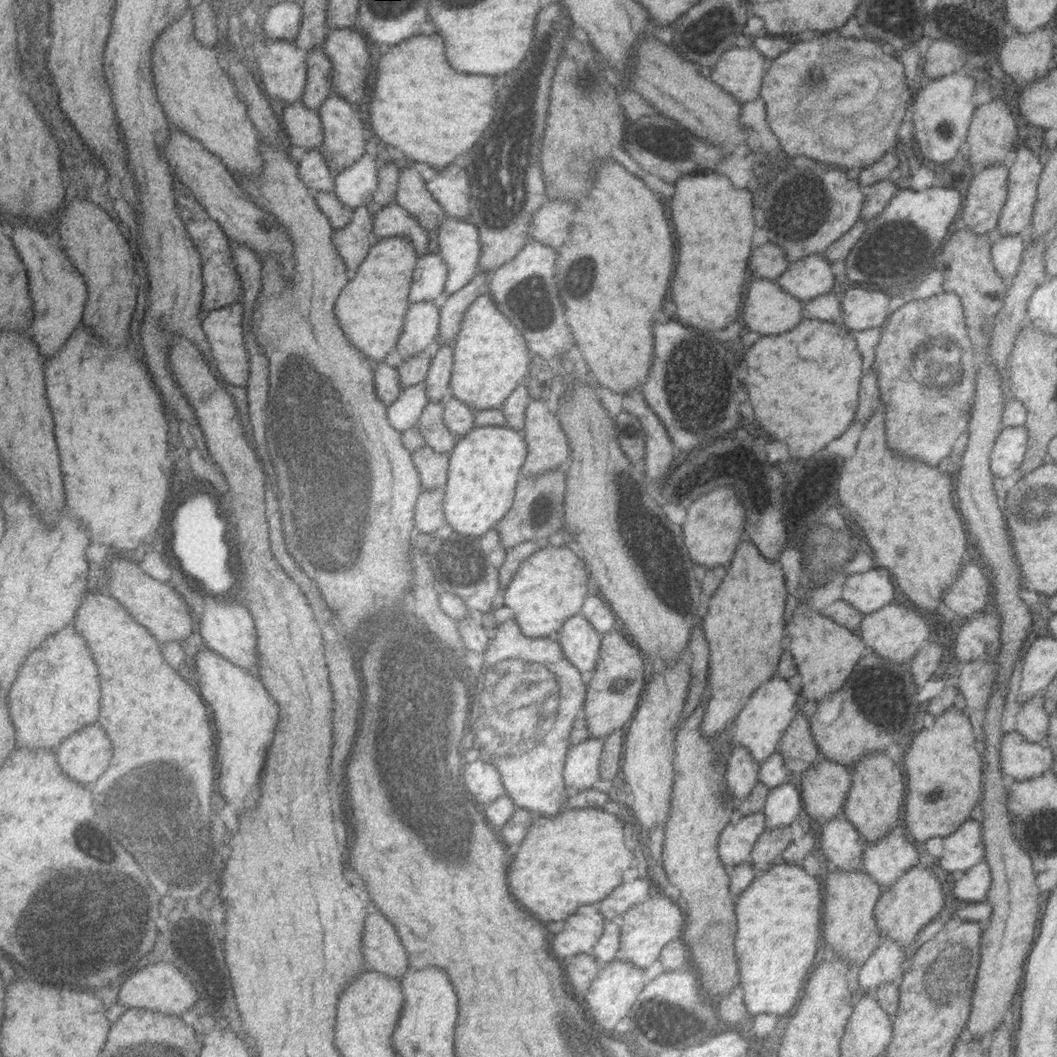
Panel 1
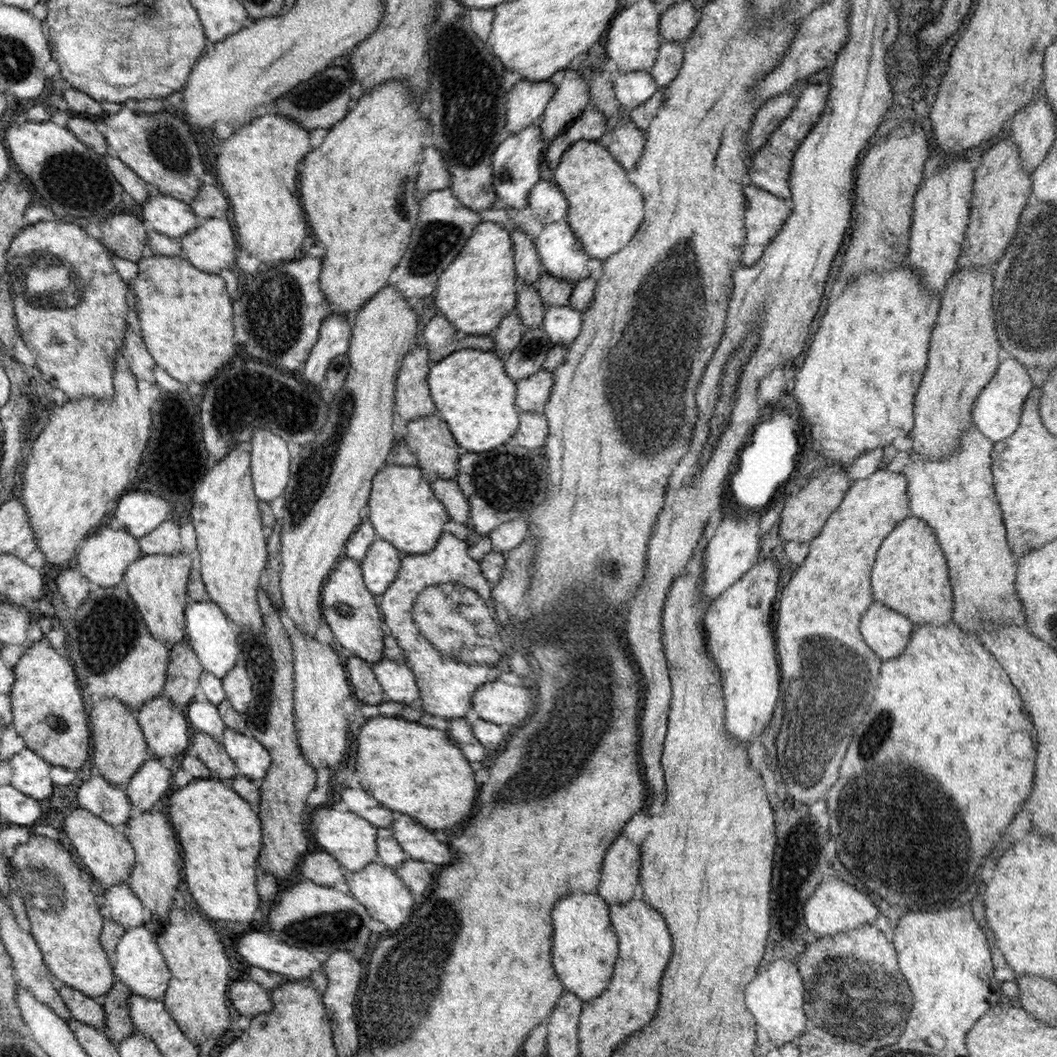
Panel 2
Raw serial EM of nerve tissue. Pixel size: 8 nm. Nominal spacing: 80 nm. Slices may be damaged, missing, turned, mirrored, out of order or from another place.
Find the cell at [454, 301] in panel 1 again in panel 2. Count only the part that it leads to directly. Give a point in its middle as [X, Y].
[527, 265]

